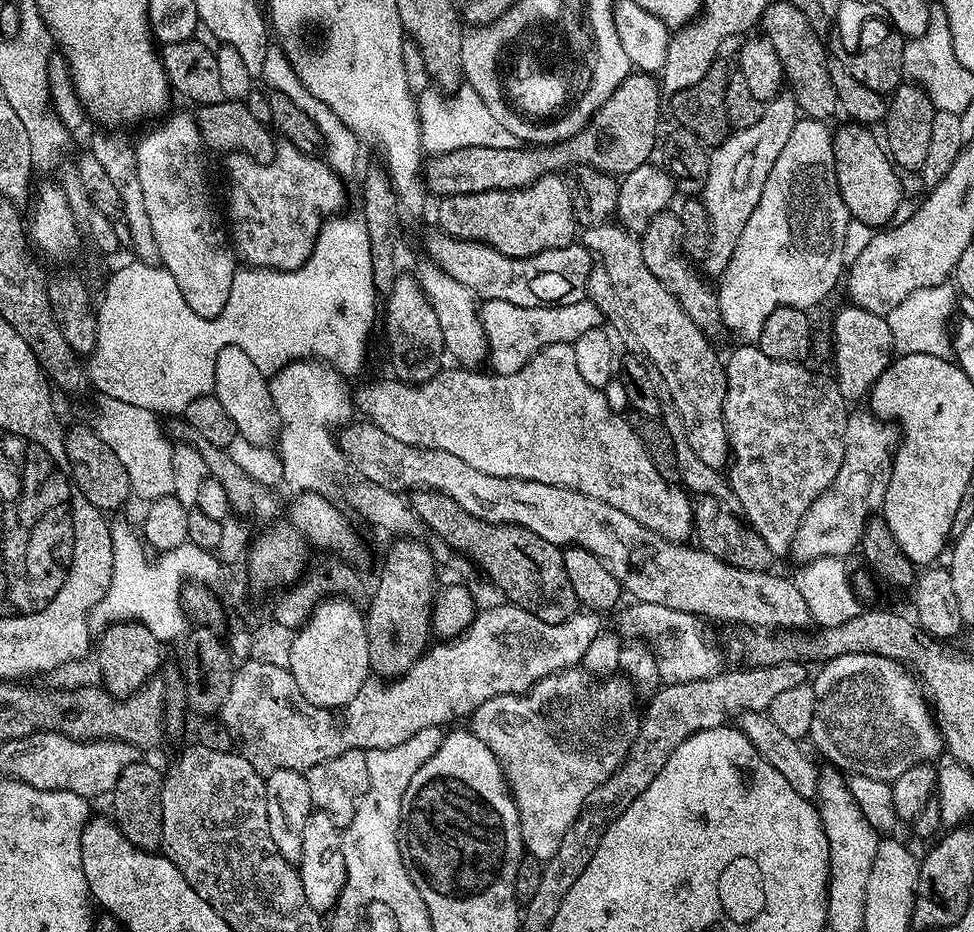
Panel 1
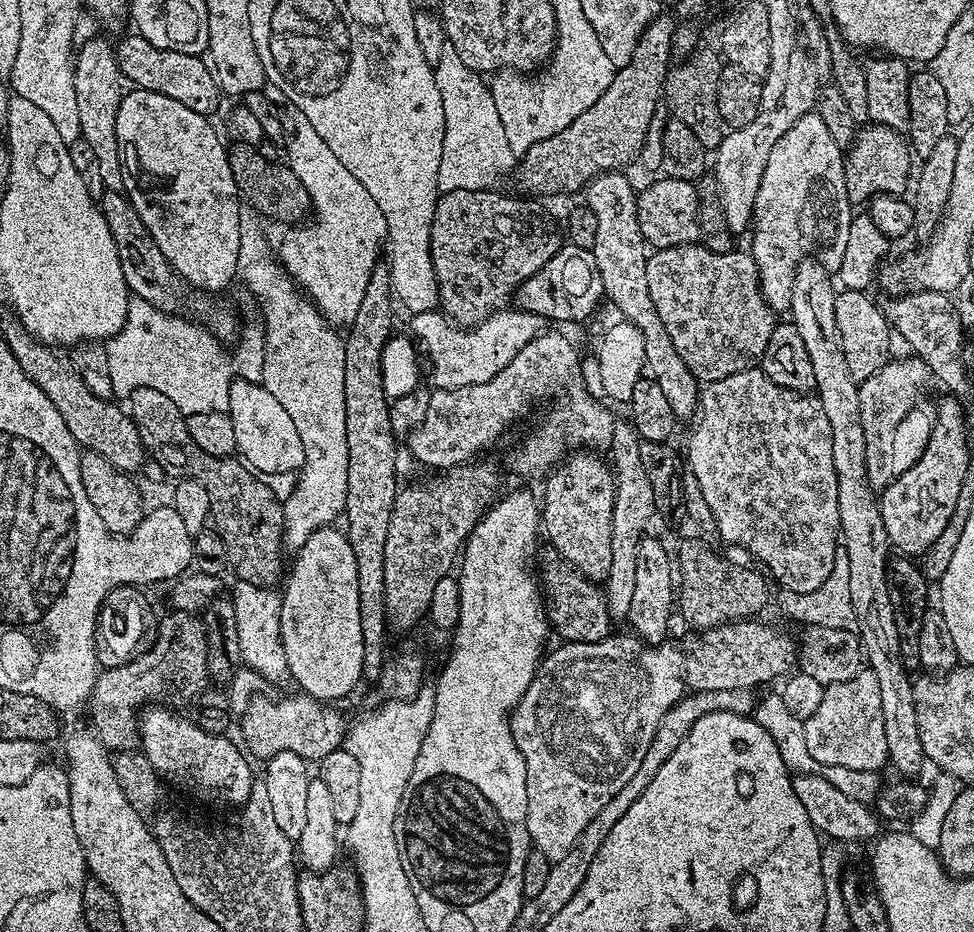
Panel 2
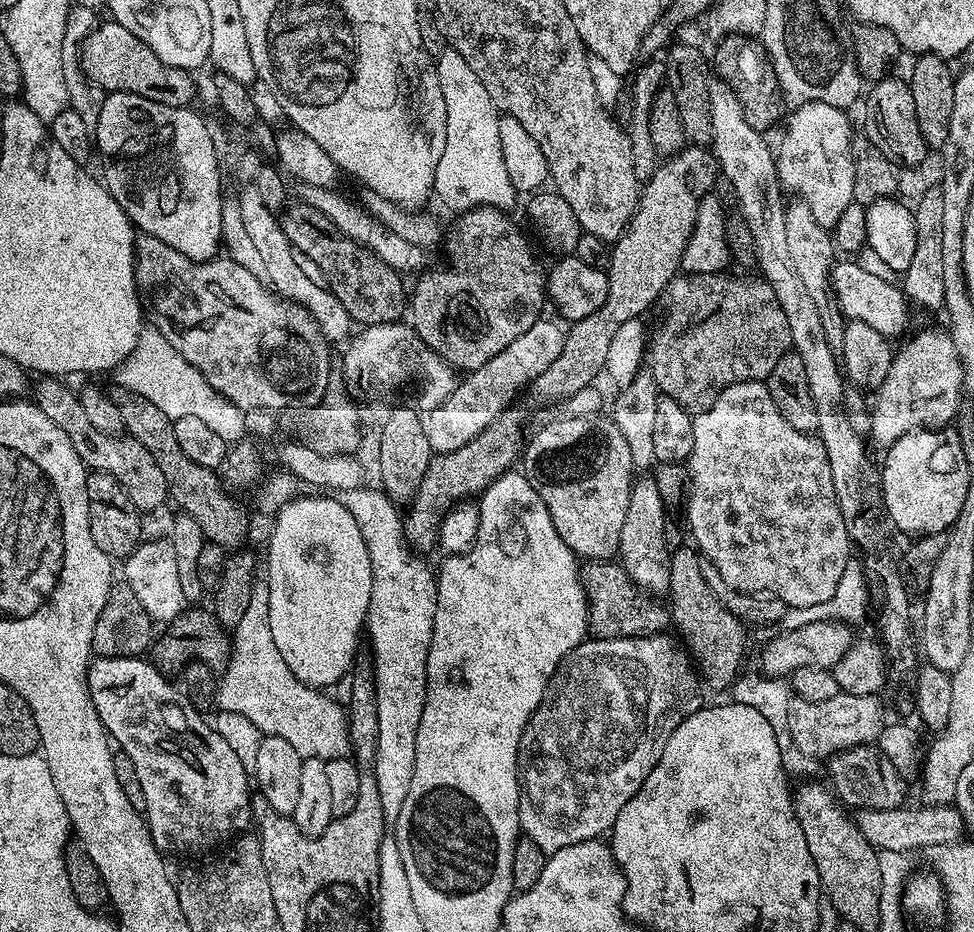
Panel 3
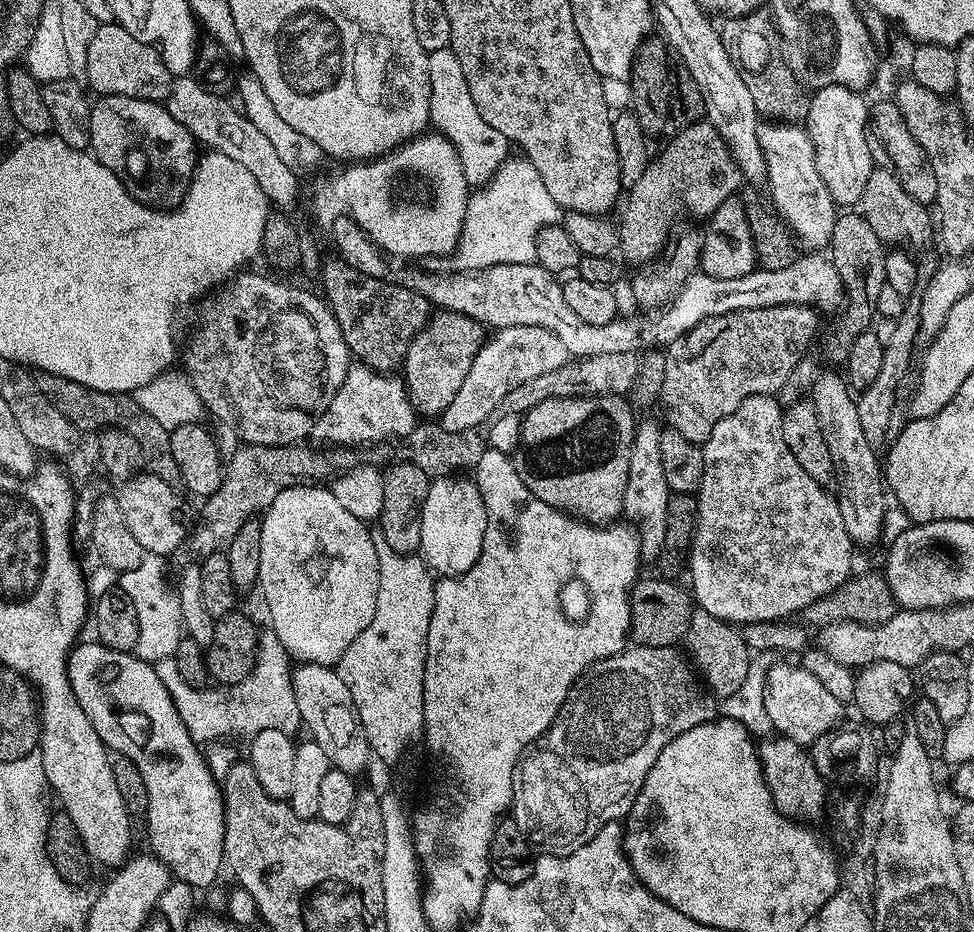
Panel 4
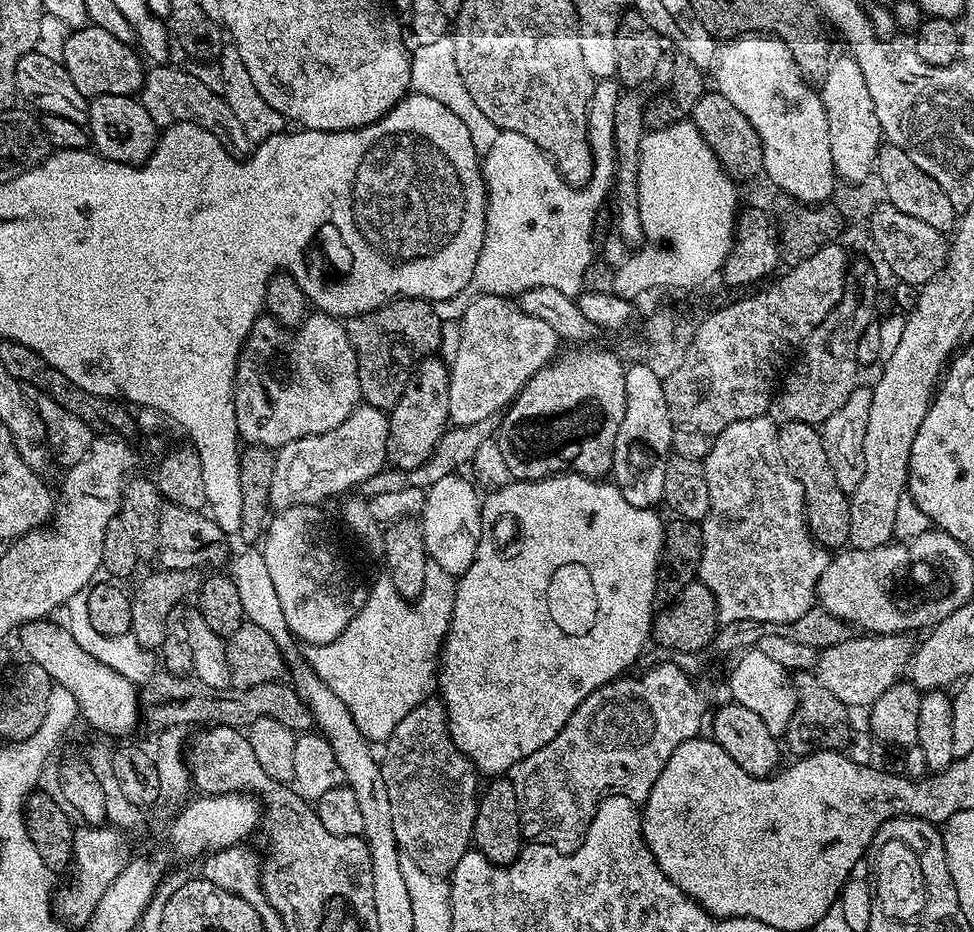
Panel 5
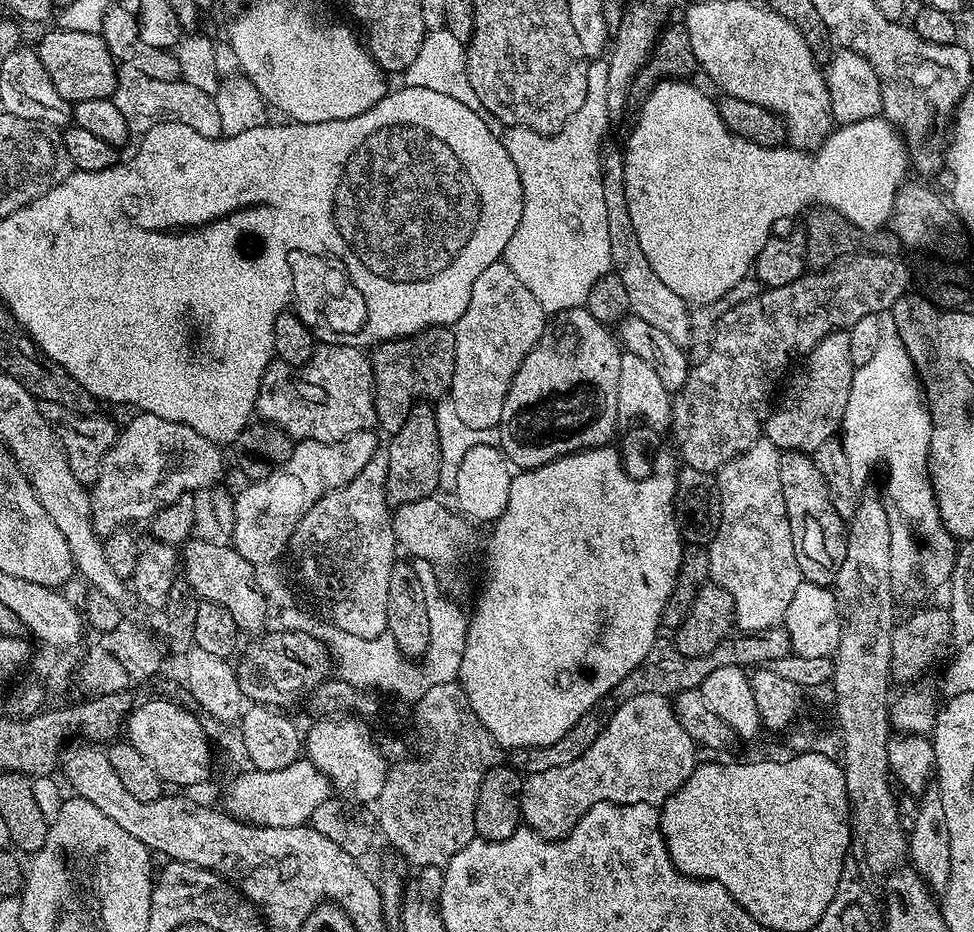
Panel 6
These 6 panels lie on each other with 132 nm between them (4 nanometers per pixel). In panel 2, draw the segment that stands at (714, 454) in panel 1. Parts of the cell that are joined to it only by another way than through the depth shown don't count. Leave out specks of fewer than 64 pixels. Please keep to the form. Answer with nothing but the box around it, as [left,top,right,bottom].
[586,171,701,418]

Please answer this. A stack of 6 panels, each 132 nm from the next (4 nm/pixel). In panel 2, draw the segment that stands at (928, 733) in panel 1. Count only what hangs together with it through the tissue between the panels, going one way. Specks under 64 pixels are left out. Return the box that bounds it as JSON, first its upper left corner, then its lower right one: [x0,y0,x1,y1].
[804,670,889,773]

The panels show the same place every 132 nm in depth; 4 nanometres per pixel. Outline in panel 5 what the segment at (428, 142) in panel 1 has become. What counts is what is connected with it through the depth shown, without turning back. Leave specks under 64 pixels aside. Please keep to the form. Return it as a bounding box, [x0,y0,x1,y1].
[410,35,500,154]

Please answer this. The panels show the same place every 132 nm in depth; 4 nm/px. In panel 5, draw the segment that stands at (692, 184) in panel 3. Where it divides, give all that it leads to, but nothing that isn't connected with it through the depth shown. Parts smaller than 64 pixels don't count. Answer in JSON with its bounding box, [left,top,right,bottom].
[690,90,763,181]

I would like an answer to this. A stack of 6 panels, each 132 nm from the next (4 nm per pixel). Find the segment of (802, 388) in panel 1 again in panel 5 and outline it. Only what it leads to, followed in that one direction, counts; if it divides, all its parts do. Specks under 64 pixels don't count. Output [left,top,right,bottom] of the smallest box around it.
[698,414,830,625]

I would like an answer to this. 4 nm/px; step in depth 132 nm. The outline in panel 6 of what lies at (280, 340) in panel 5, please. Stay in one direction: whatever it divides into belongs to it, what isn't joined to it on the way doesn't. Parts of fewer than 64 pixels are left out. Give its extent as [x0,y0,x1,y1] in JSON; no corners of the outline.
[255,343,376,444]

